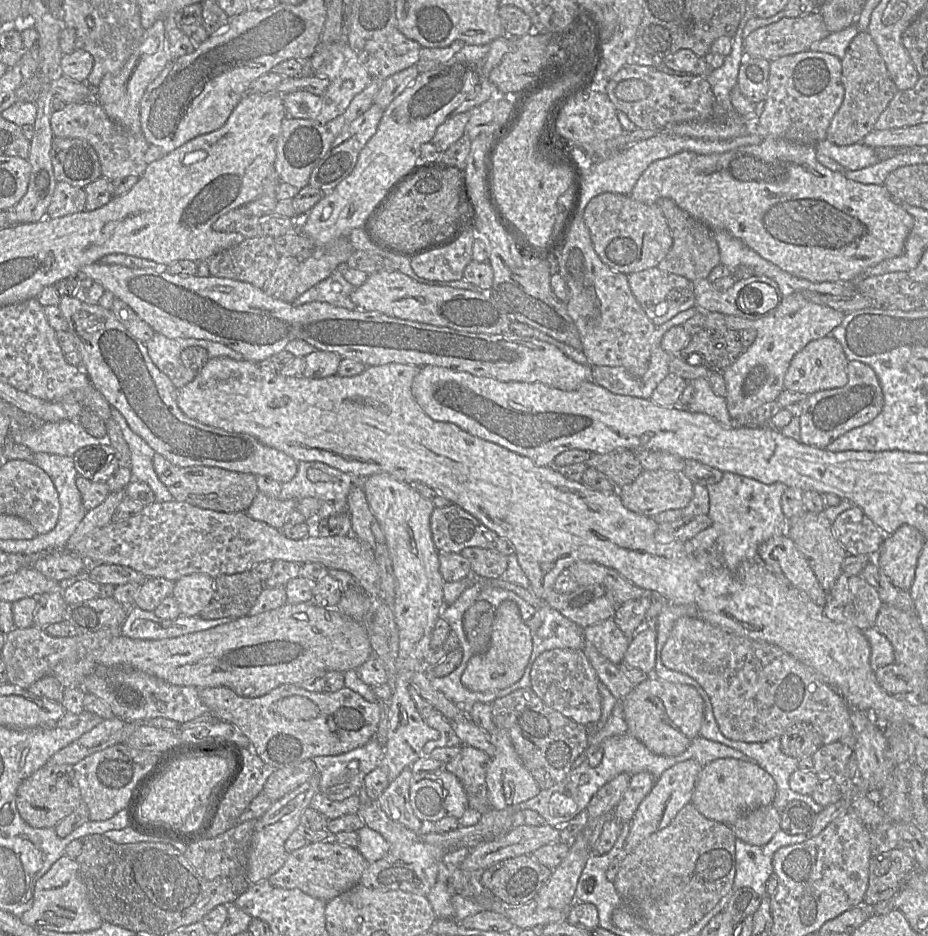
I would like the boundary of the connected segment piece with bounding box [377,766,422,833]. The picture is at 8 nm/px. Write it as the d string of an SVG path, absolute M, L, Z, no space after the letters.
M411 766L403 769L397 778L390 782L377 801L391 820L419 833L422 821L414 814L409 798L412 776Z

